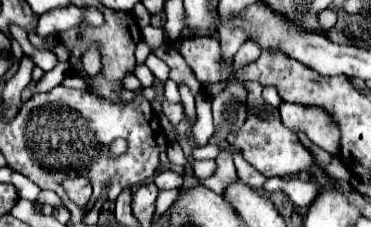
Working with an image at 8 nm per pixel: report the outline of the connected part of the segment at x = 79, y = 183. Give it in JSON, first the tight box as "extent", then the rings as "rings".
{"extent":[62,177,92,209],"rings":[[[70,177],[62,183],[66,195],[70,197],[72,203],[76,203],[80,209],[84,209],[90,201],[90,195],[92,195],[92,185],[88,183],[86,177]]]}

